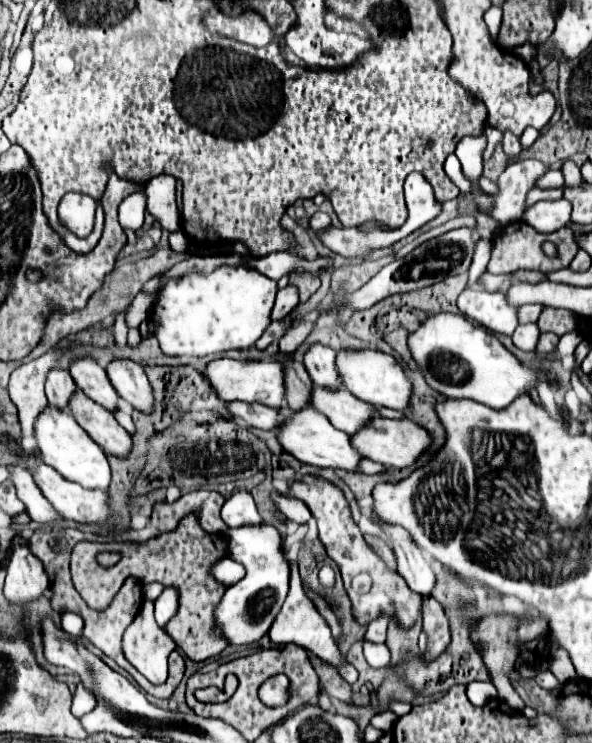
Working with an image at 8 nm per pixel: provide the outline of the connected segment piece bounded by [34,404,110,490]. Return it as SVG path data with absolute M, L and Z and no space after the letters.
M46 406L36 420L34 426L34 438L42 452L42 458L46 464L56 468L66 480L78 482L84 488L98 488L106 490L110 484L110 464L106 460L104 450L88 436L88 432L82 432L82 426L74 420L72 414L62 412L60 408Z

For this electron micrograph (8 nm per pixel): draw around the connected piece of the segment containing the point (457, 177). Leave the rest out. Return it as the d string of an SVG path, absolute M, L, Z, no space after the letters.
M450 154L450 156L446 158L444 168L446 168L448 178L460 188L460 192L472 192L472 182L463 174L460 160L456 158L456 154Z

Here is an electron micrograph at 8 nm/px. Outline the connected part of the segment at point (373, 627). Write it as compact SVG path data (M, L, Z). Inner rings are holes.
M378 616L376 620L372 620L372 622L368 624L368 630L366 630L366 636L364 636L364 640L382 644L382 642L386 640L386 626L388 626L388 620L386 620L386 616Z

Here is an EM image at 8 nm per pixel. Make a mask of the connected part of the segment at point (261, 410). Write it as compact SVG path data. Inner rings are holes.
M226 402L228 414L244 420L248 426L262 428L262 430L276 430L282 422L276 408L262 406L262 404L248 404L248 402Z

